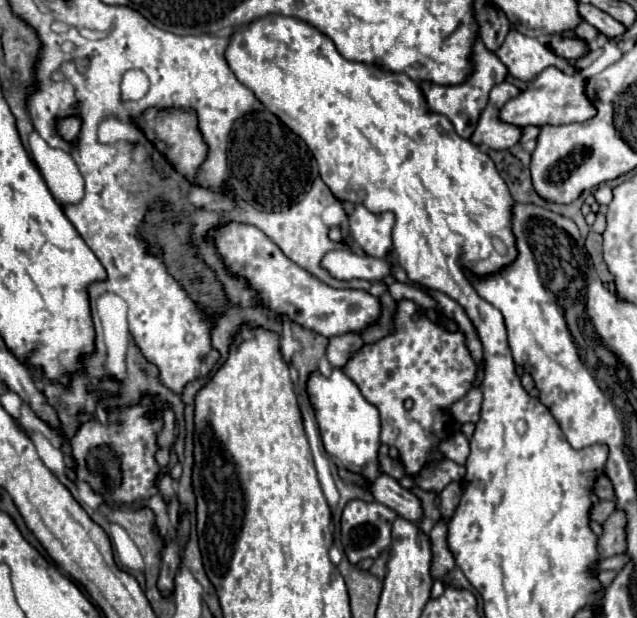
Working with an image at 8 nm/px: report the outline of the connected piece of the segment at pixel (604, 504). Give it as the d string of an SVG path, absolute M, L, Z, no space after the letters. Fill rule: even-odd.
M599 500L599 502L595 502L595 504L591 506L589 518L591 518L593 522L597 522L597 524L603 524L603 520L605 520L613 510L615 510L615 502L613 502L613 500Z

